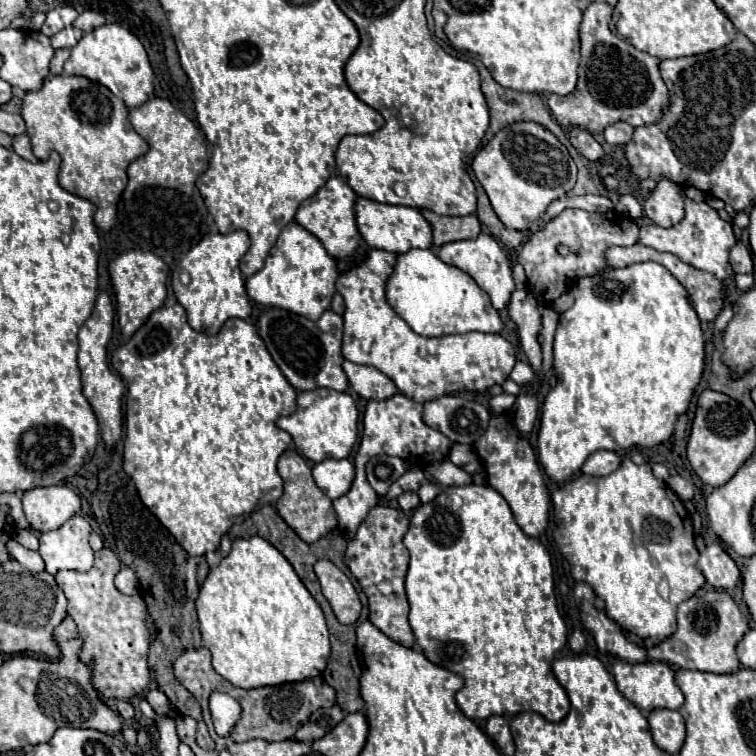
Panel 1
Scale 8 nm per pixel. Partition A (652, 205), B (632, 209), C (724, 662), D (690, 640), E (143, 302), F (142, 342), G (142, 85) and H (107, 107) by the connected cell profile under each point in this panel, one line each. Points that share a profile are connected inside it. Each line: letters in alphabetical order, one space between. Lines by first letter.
A
B
C D
E
F
G
H

